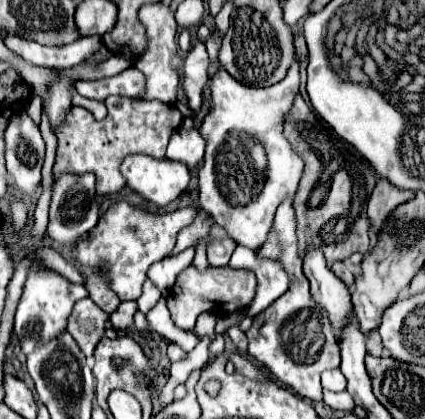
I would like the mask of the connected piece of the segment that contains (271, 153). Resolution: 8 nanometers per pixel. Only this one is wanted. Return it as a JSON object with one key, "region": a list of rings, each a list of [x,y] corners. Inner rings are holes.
{"region":[[[296,56],[296,58],[294,58],[294,62],[292,62],[292,66],[290,66],[290,70],[288,70],[288,74],[286,74],[286,78],[284,78],[284,80],[280,80],[278,84],[274,84],[274,86],[268,86],[268,88],[252,88],[252,86],[244,86],[242,82],[238,82],[238,80],[234,80],[234,78],[232,78],[232,76],[230,76],[230,74],[228,74],[228,72],[224,70],[224,68],[222,68],[222,66],[220,66],[220,68],[218,68],[218,70],[216,70],[216,72],[214,72],[212,76],[210,76],[210,92],[212,92],[212,110],[210,110],[210,112],[208,112],[206,116],[204,116],[204,120],[202,120],[202,126],[200,126],[200,134],[202,134],[202,138],[206,140],[206,154],[204,154],[204,160],[202,160],[202,164],[198,166],[198,180],[200,180],[200,208],[202,208],[202,210],[206,210],[206,212],[210,212],[210,214],[214,216],[214,220],[216,220],[216,224],[220,224],[220,226],[222,226],[222,228],[224,228],[224,230],[226,230],[226,232],[228,232],[228,234],[232,236],[232,240],[234,240],[236,244],[240,244],[240,246],[246,246],[246,248],[252,248],[252,250],[256,250],[256,246],[262,246],[262,244],[266,242],[266,236],[268,236],[268,232],[270,232],[270,228],[272,228],[272,220],[274,220],[274,214],[276,214],[276,208],[280,206],[280,202],[282,202],[284,198],[294,198],[294,194],[296,194],[296,188],[298,188],[298,182],[300,182],[300,176],[302,176],[302,170],[304,170],[304,160],[302,160],[302,158],[300,158],[300,156],[296,154],[296,150],[292,150],[292,144],[290,144],[290,142],[288,142],[288,140],[284,138],[284,130],[282,130],[282,124],[284,124],[284,116],[288,114],[288,110],[292,108],[292,102],[294,102],[294,98],[298,96],[298,86],[300,86],[300,74],[298,74],[298,66],[300,66],[300,62],[298,62],[298,56]],[[242,132],[244,132],[246,136],[252,136],[252,138],[254,138],[256,142],[260,142],[260,144],[264,146],[264,152],[266,152],[266,158],[268,158],[268,164],[266,164],[266,180],[264,180],[264,186],[262,186],[262,190],[260,190],[260,192],[258,192],[256,196],[252,196],[252,198],[248,198],[248,202],[244,202],[244,198],[242,198],[242,188],[240,188],[242,184],[236,184],[236,170],[234,170],[234,176],[232,176],[232,162],[230,162],[230,158],[228,158],[228,156],[230,156],[230,152],[232,152],[232,146],[230,146],[230,140],[232,140],[232,136],[236,138],[236,136],[238,136],[238,134],[242,134]]]}

